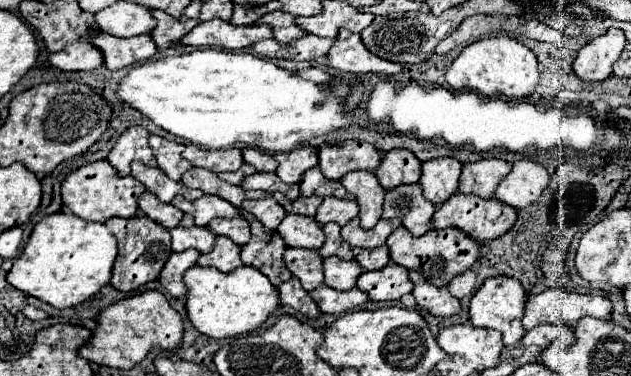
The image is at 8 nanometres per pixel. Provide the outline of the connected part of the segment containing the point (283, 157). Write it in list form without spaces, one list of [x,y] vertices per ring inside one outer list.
[[[299,147],[289,153],[275,153],[273,155],[279,163],[277,175],[283,183],[299,183],[305,171],[313,169],[317,165],[317,149],[315,147]]]

